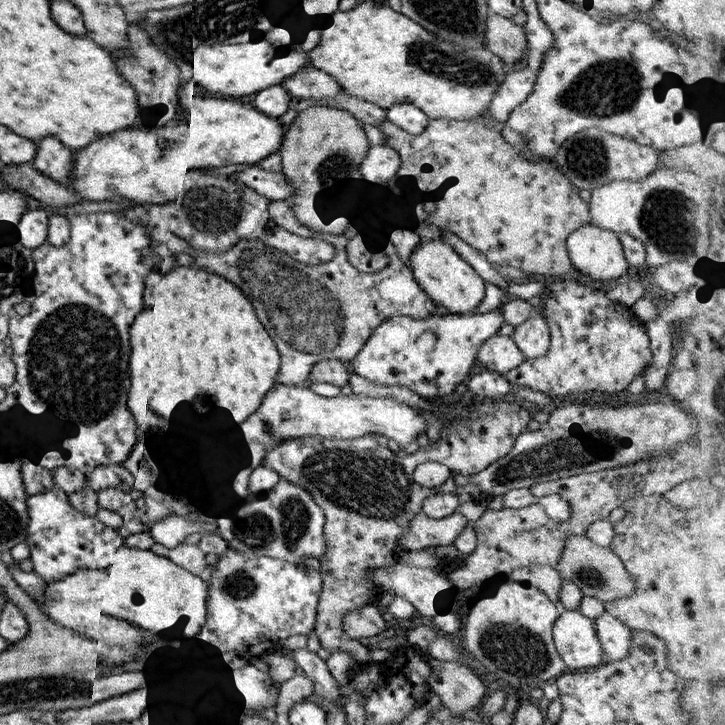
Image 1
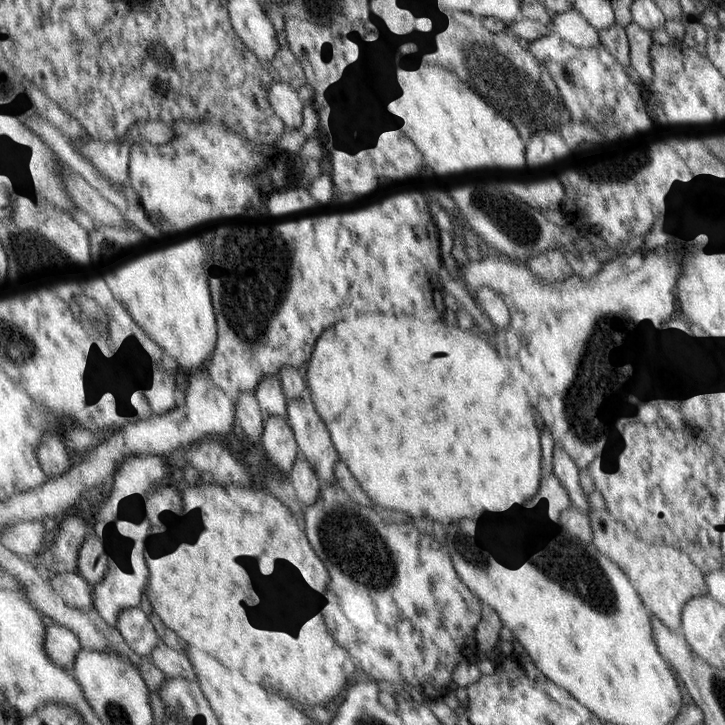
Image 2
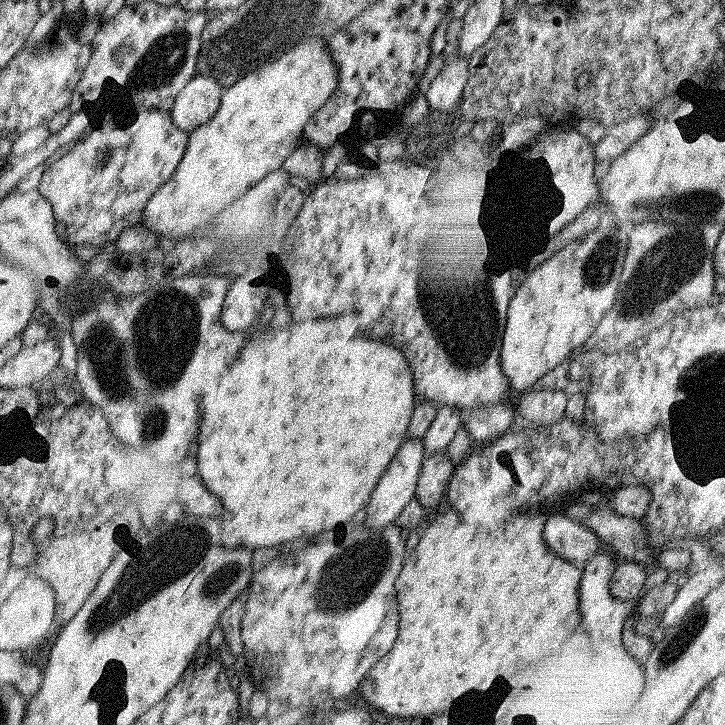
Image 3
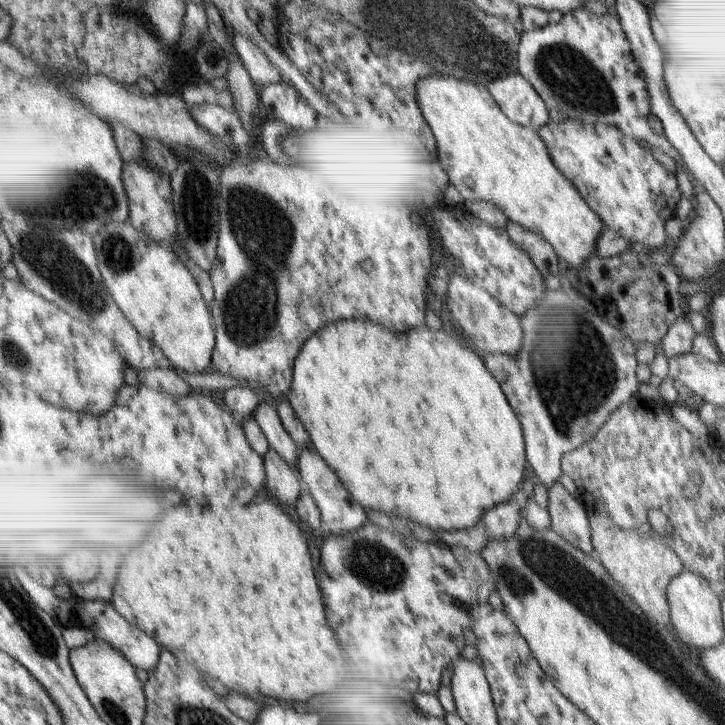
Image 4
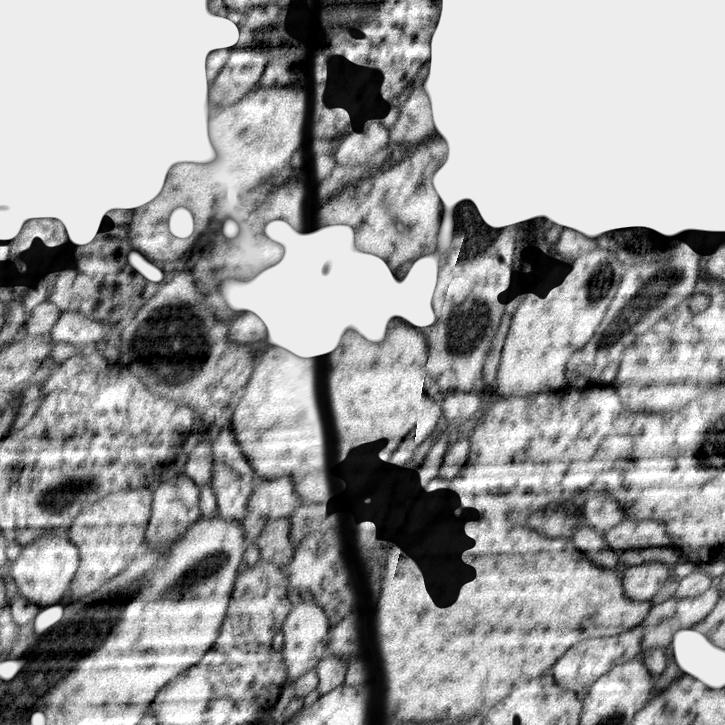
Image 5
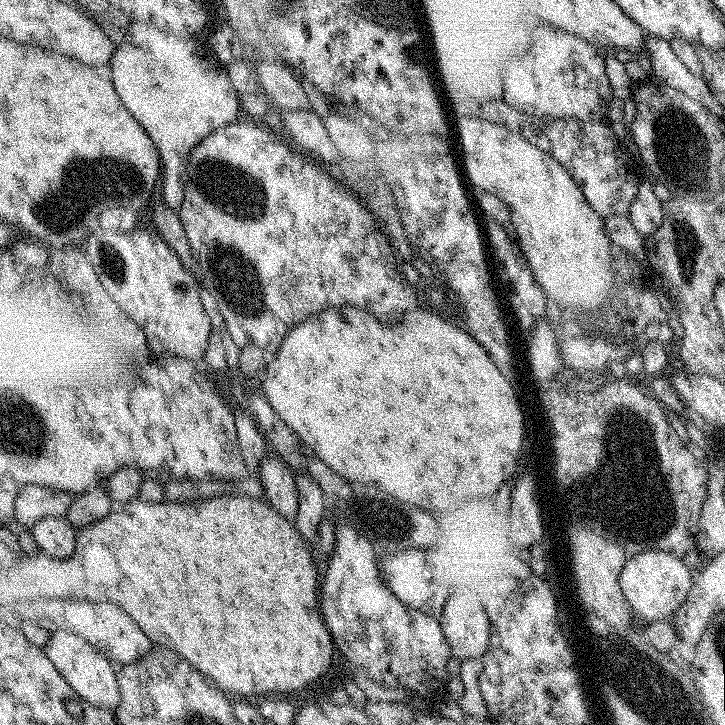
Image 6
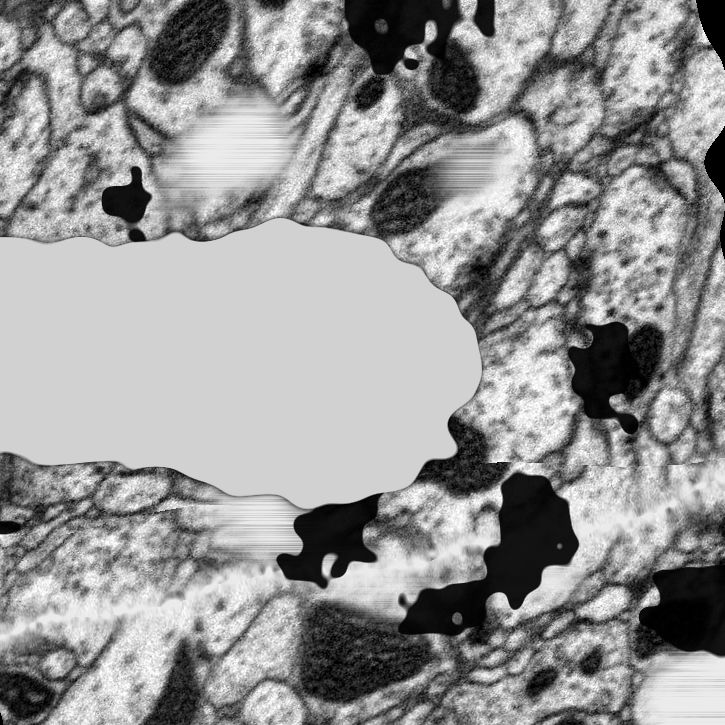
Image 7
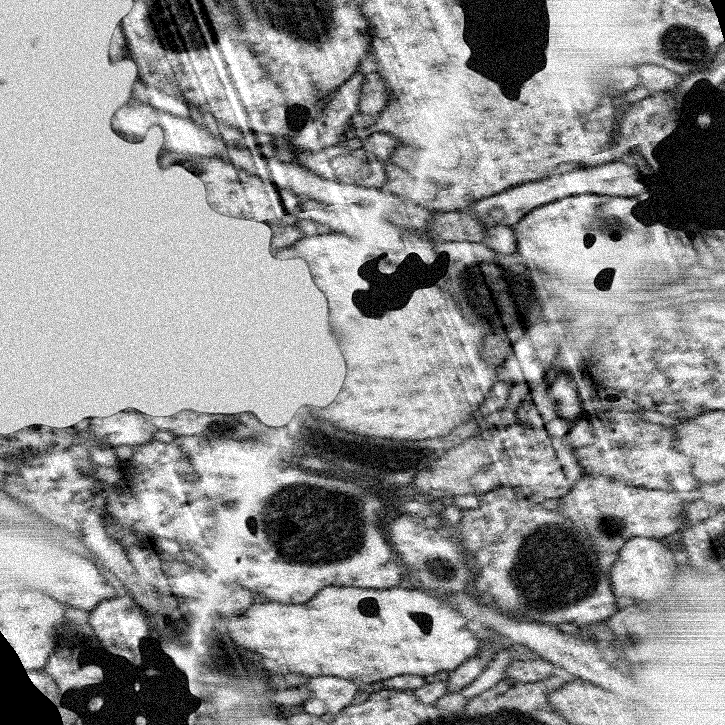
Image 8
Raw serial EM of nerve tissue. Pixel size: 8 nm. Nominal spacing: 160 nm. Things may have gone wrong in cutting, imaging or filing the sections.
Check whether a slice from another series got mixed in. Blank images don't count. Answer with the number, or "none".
1

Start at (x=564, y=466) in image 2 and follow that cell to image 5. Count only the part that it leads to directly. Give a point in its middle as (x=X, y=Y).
(x=176, y=506)

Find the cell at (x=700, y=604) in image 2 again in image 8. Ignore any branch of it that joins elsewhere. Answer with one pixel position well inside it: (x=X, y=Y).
(x=645, y=569)

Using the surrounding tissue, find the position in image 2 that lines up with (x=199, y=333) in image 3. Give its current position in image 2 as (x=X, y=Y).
(x=527, y=326)

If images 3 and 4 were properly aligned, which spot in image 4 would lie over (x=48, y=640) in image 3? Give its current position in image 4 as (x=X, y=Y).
(x=684, y=653)

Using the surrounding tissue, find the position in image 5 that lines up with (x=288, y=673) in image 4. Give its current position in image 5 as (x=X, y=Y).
(x=403, y=697)

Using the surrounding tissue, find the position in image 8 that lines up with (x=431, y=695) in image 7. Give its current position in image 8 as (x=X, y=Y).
(x=529, y=656)

